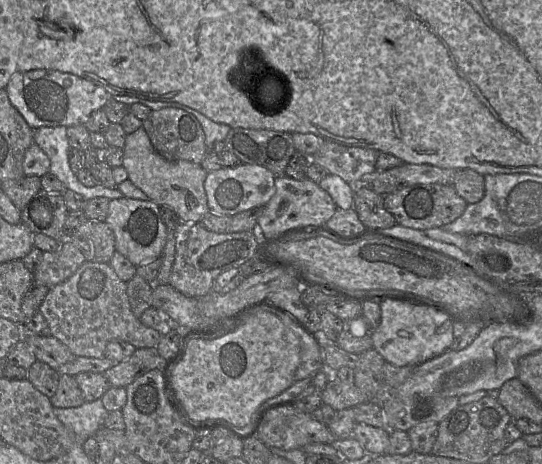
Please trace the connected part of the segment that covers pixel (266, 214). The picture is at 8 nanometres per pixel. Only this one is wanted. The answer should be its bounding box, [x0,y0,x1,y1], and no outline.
[257,175,336,237]

